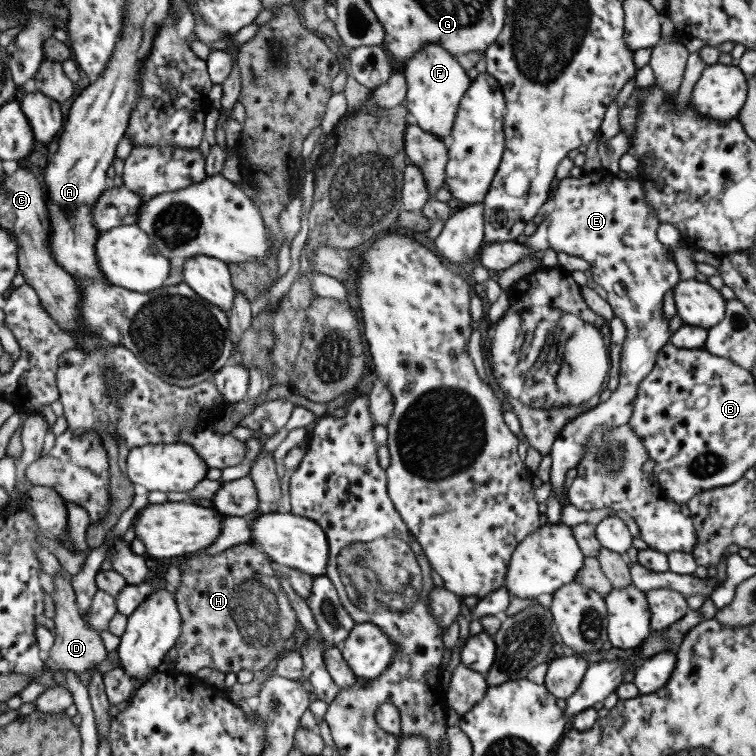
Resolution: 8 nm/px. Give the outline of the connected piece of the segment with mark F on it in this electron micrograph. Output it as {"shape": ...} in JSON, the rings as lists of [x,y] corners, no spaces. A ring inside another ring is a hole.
{"shape":[[[425,43],[400,69],[407,82],[405,103],[412,121],[426,132],[448,141],[460,101],[471,85],[472,80],[467,71],[460,66],[457,57],[434,43]]]}

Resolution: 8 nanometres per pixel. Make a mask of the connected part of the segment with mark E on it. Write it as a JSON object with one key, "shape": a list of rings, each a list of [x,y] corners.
{"shape":[[[601,168],[580,178],[569,176],[562,179],[552,198],[555,204],[553,212],[538,221],[536,232],[527,237],[524,245],[542,252],[551,248],[588,262],[594,282],[607,292],[606,300],[613,314],[626,327],[618,388],[605,403],[598,403],[565,424],[557,432],[549,450],[553,462],[550,471],[552,495],[558,496],[566,482],[566,472],[582,460],[595,426],[613,429],[629,422],[640,383],[654,369],[659,350],[671,338],[669,320],[663,312],[664,296],[681,281],[672,250],[658,241],[657,231],[661,223],[647,203],[638,179],[621,179]]]}

